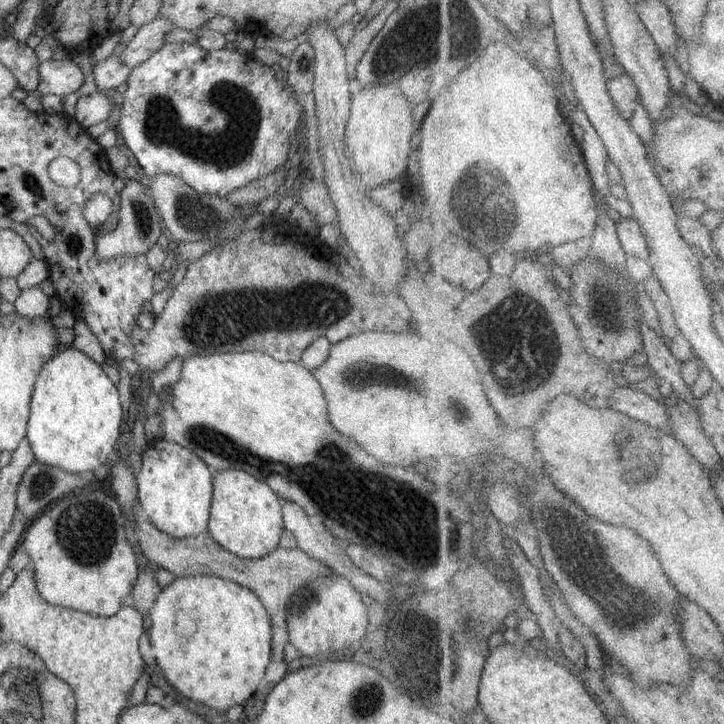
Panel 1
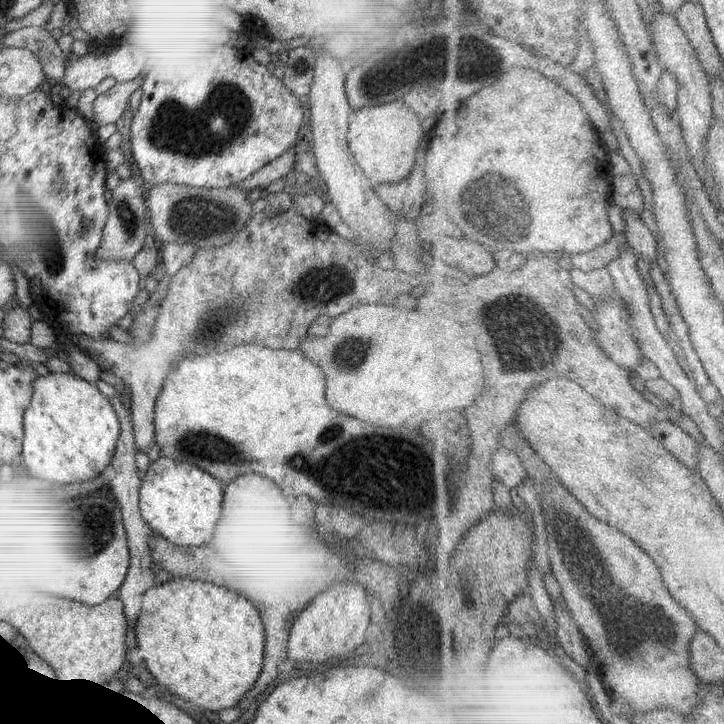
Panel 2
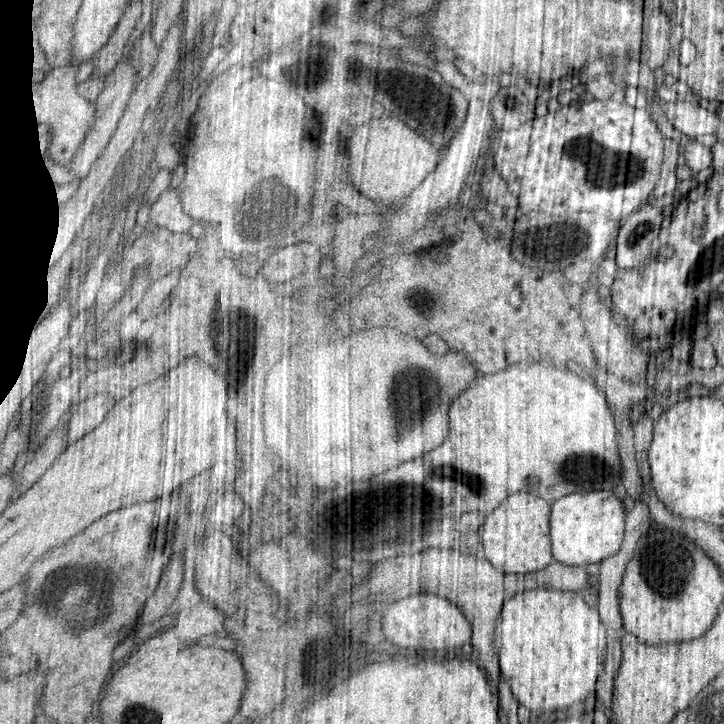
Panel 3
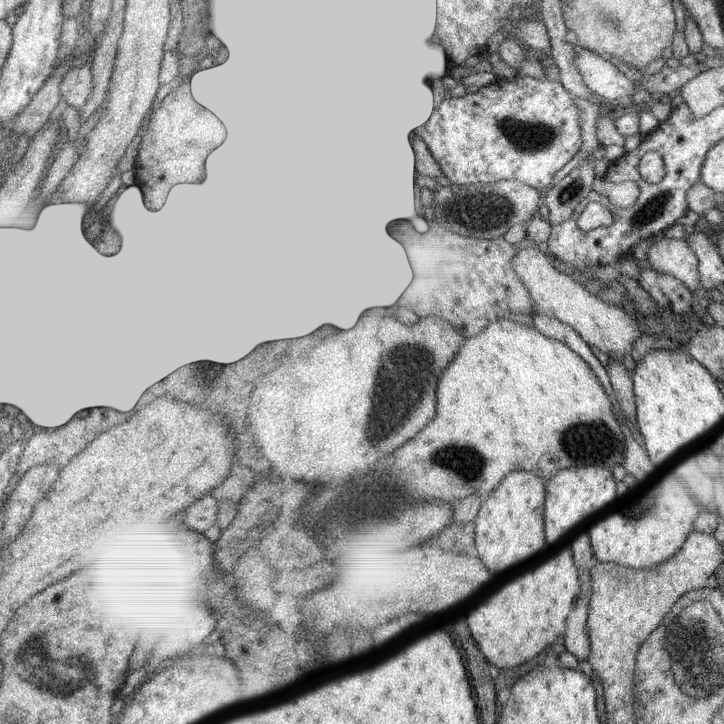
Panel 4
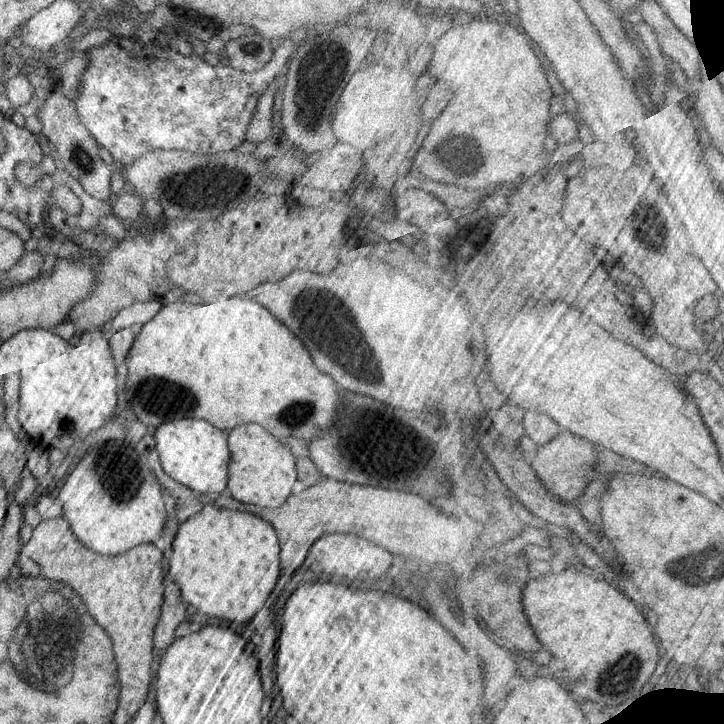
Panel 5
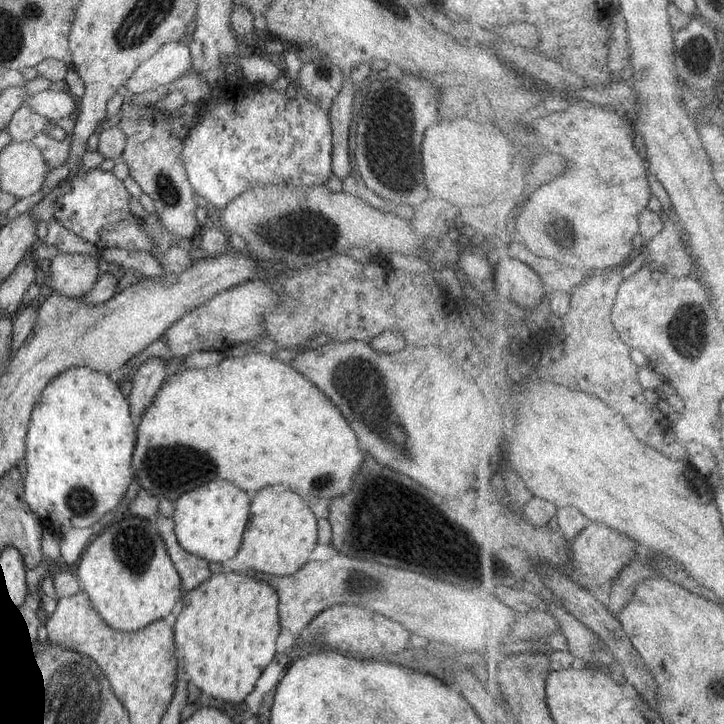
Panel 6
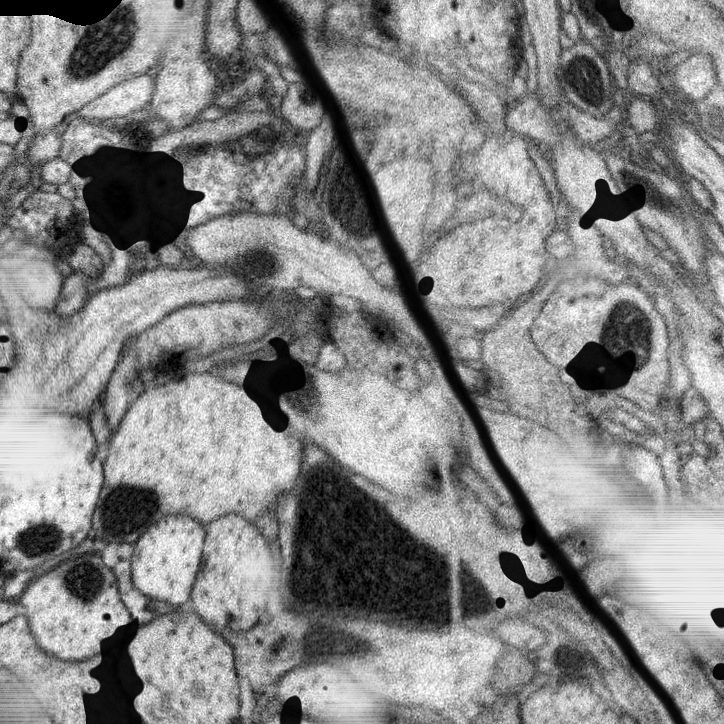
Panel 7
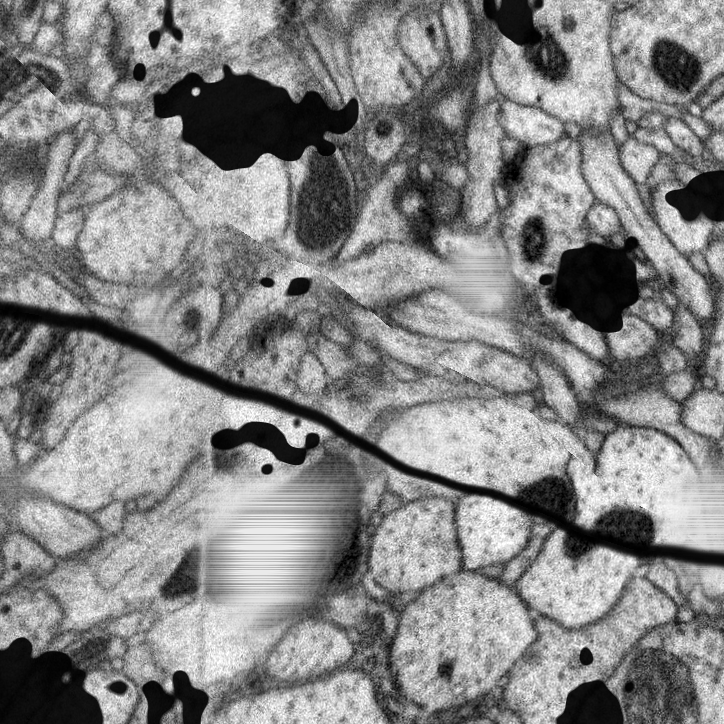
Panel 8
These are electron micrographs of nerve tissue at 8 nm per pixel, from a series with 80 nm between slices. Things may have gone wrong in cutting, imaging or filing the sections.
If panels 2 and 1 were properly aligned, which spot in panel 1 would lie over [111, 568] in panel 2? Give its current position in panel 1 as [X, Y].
[120, 570]

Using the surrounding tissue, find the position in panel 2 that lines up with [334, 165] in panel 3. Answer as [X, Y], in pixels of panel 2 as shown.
[437, 156]

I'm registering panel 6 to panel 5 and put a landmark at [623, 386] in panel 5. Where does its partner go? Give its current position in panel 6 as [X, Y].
[645, 482]

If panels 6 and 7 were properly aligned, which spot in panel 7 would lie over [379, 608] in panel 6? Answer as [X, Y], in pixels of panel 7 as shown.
[341, 669]

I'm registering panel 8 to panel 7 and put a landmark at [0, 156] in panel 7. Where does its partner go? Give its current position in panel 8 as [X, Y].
[655, 189]

